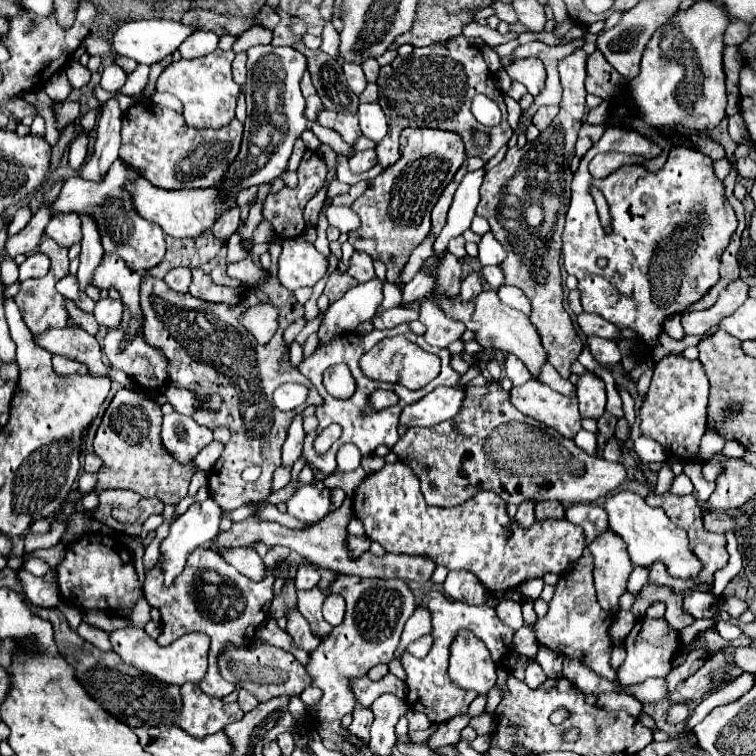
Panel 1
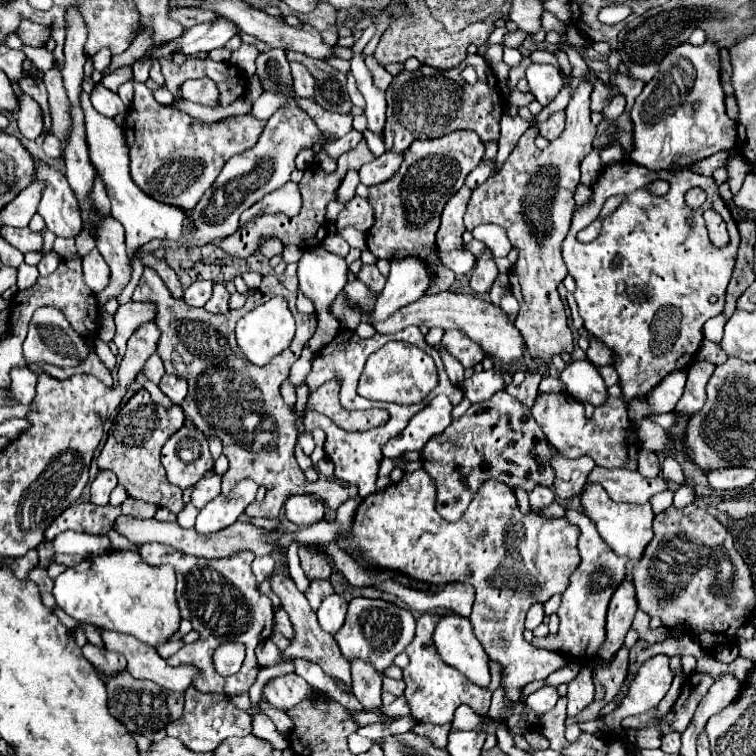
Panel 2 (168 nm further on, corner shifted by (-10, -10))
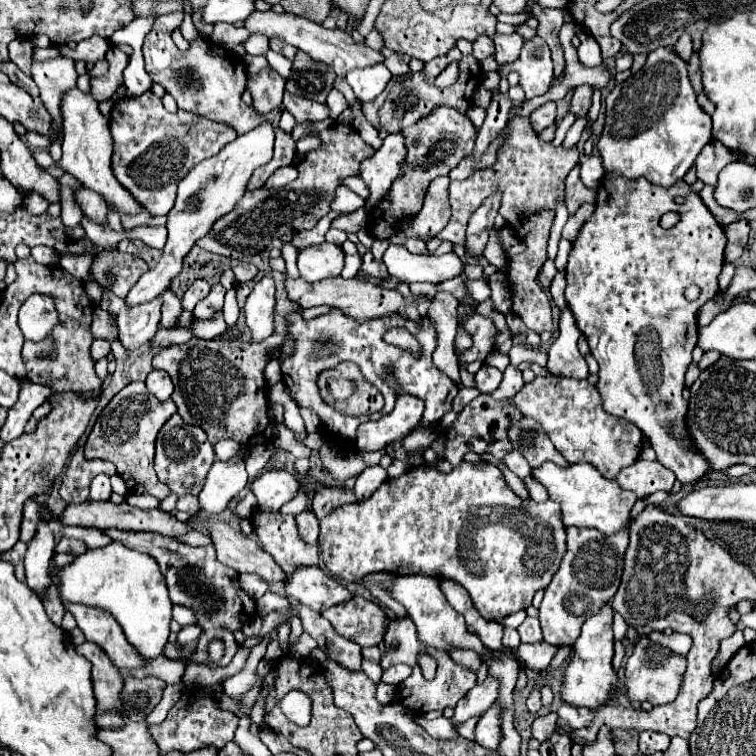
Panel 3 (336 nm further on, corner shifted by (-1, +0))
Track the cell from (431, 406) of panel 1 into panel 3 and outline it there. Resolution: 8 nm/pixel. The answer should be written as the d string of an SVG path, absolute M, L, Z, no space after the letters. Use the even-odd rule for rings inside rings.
M409 394L399 396L397 406L391 414L381 420L363 422L357 430L357 448L365 452L375 452L385 448L391 442L403 440L415 426L419 426L423 418L425 402L421 398L413 398Z

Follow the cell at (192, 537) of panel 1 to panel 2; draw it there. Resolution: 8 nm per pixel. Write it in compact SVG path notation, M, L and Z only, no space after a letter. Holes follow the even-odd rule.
M240 480L238 488L232 490L232 494L218 494L198 512L194 528L198 528L198 532L218 532L234 524L246 506L254 502L256 490L258 484L254 480Z

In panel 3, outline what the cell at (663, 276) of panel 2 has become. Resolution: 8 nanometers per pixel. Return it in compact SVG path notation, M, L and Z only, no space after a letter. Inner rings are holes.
M609 174L597 188L595 212L581 226L569 252L565 298L577 320L577 328L587 336L591 354L599 362L597 390L601 392L603 408L613 416L637 424L657 452L657 460L683 484L693 484L711 470L693 448L693 442L689 442L685 426L687 402L681 394L685 388L683 374L691 364L691 352L697 344L697 312L719 292L717 276L723 268L725 244L727 236L721 224L703 204L701 196L691 192L691 184L685 180L665 188L653 186L643 178L629 182L627 178L613 178ZM671 210L681 214L681 222L665 230L659 226L659 218ZM689 284L697 284L703 290L703 300L689 302L683 296Z

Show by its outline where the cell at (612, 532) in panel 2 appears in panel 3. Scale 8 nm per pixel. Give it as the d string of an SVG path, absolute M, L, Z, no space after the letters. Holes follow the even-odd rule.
M545 462L541 468L533 470L533 478L547 488L551 500L561 504L565 526L595 528L603 534L615 534L617 530L625 530L625 526L629 526L629 514L637 496L633 492L621 490L615 480L603 478L597 468L583 462L573 464L571 468L561 468L553 462Z

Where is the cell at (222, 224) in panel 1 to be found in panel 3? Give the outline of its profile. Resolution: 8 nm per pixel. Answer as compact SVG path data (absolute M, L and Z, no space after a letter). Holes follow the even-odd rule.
M285 166L285 168L281 168L281 170L275 170L275 172L271 174L271 178L265 182L263 188L267 188L267 190L271 190L271 188L281 188L281 186L293 182L295 178L297 178L297 168L295 168L295 166Z

